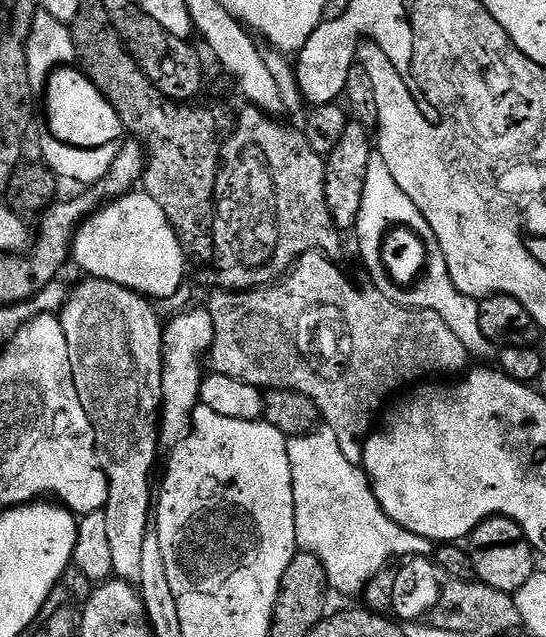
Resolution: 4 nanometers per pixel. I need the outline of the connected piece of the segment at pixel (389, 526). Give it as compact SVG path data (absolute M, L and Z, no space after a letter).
M317 428L310 434L288 438L290 472L294 488L294 524L296 525L296 544L305 554L318 556L328 577L328 585L340 594L356 594L391 558L426 558L433 553L434 543L429 538L406 532L386 516L372 491L368 475L360 466L350 464L338 448L338 436L327 428Z

